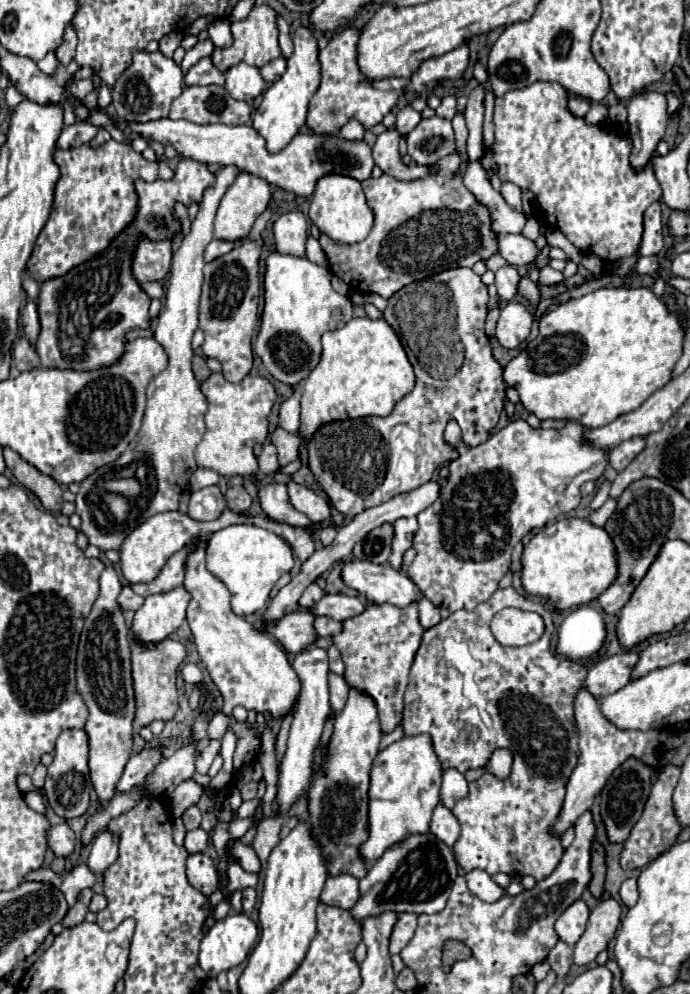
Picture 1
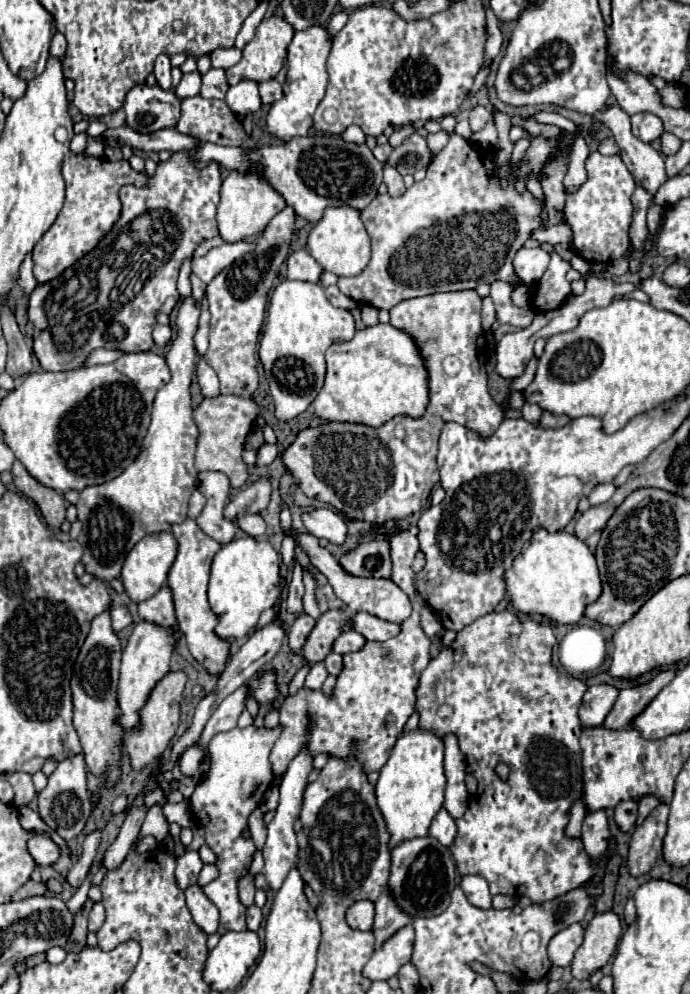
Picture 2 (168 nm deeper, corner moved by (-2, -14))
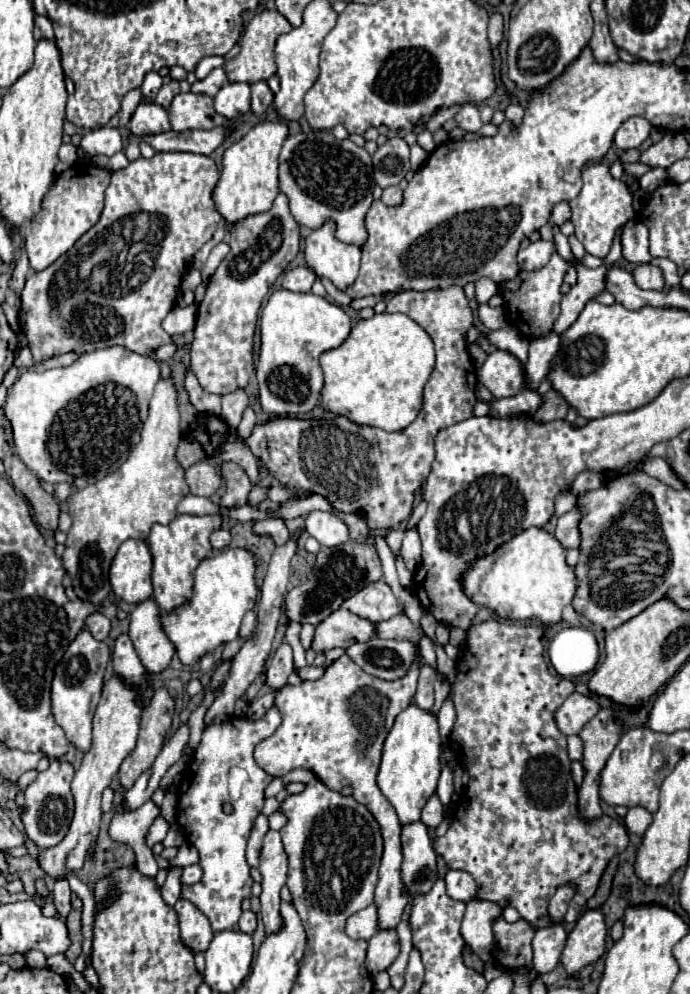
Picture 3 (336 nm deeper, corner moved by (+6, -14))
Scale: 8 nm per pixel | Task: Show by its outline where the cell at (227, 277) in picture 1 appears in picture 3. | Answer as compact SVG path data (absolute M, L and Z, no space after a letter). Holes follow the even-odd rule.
M280 192L268 212L248 216L230 230L230 254L222 260L206 286L206 298L198 306L194 342L190 346L190 368L206 392L224 396L246 388L254 374L252 340L258 310L264 296L288 262L298 254L300 232L288 208L288 198Z

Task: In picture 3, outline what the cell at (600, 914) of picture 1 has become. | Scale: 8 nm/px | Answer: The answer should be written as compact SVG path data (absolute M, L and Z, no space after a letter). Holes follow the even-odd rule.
M586 910L568 934L562 964L568 976L576 978L582 968L594 964L606 952L606 922L600 910Z

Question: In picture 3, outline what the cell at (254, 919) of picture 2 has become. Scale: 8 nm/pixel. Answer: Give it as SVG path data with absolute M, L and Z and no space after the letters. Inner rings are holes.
M252 910L242 912L242 916L240 916L240 930L246 932L246 934L252 934L256 930L256 914Z

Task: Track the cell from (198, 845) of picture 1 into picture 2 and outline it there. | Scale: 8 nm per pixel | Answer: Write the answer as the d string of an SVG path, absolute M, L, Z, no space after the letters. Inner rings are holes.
M184 852L180 858L176 858L176 884L178 884L178 888L186 890L188 886L196 884L202 866L204 864L202 864L198 852Z

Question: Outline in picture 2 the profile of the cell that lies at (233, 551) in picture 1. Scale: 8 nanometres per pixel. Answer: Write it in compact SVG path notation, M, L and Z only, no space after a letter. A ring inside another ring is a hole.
M252 536L232 540L224 544L212 562L210 584L208 584L208 604L216 614L218 624L214 634L222 640L248 636L256 624L260 614L266 608L272 608L278 596L280 582L280 556L270 546L268 540L258 540Z

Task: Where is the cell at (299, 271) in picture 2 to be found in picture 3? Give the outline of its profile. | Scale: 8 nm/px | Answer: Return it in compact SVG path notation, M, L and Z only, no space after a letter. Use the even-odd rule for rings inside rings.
M306 266L288 268L282 276L282 286L292 292L310 292L314 282L316 282L316 274Z

